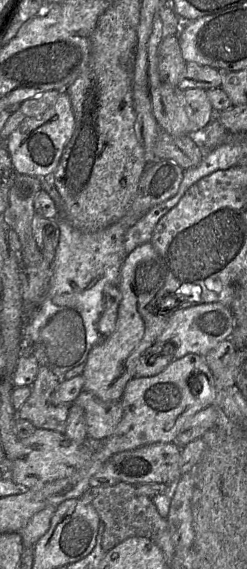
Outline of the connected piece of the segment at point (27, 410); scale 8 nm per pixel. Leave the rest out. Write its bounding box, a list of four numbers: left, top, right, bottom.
[16,366,69,433]

